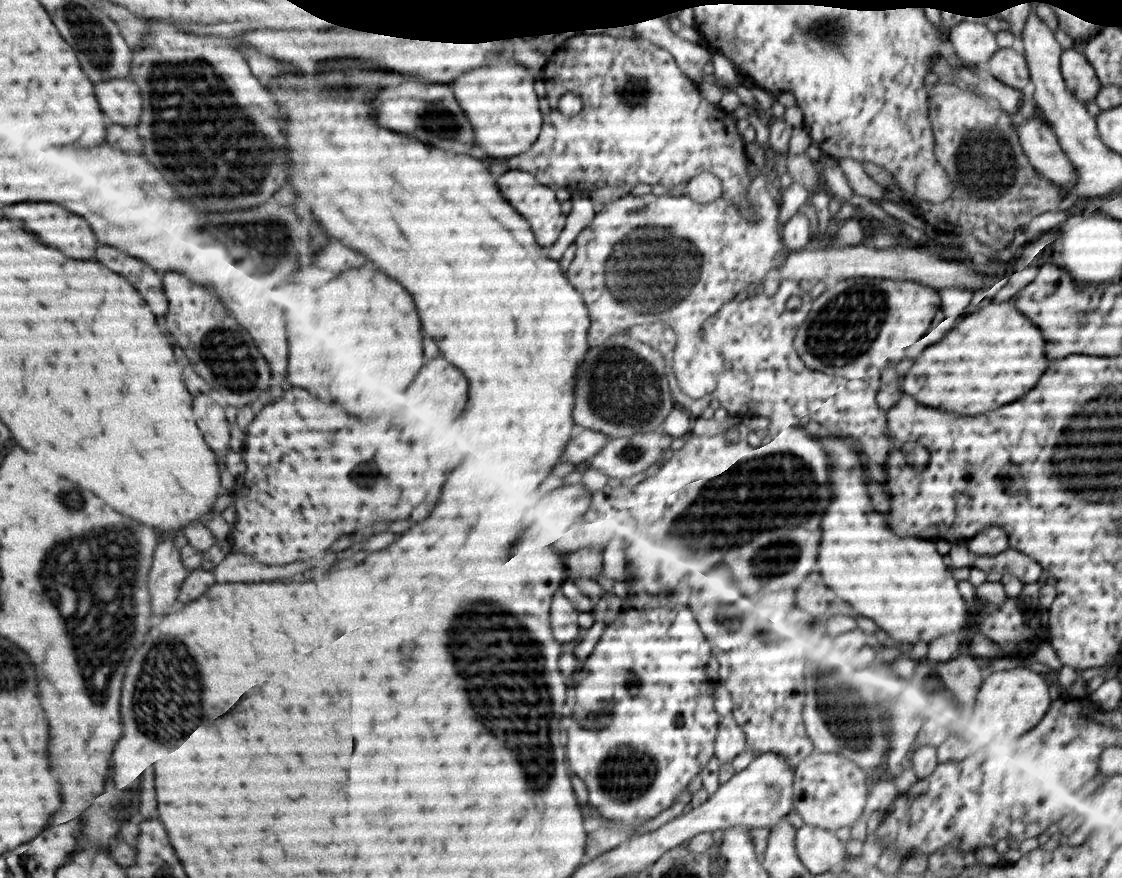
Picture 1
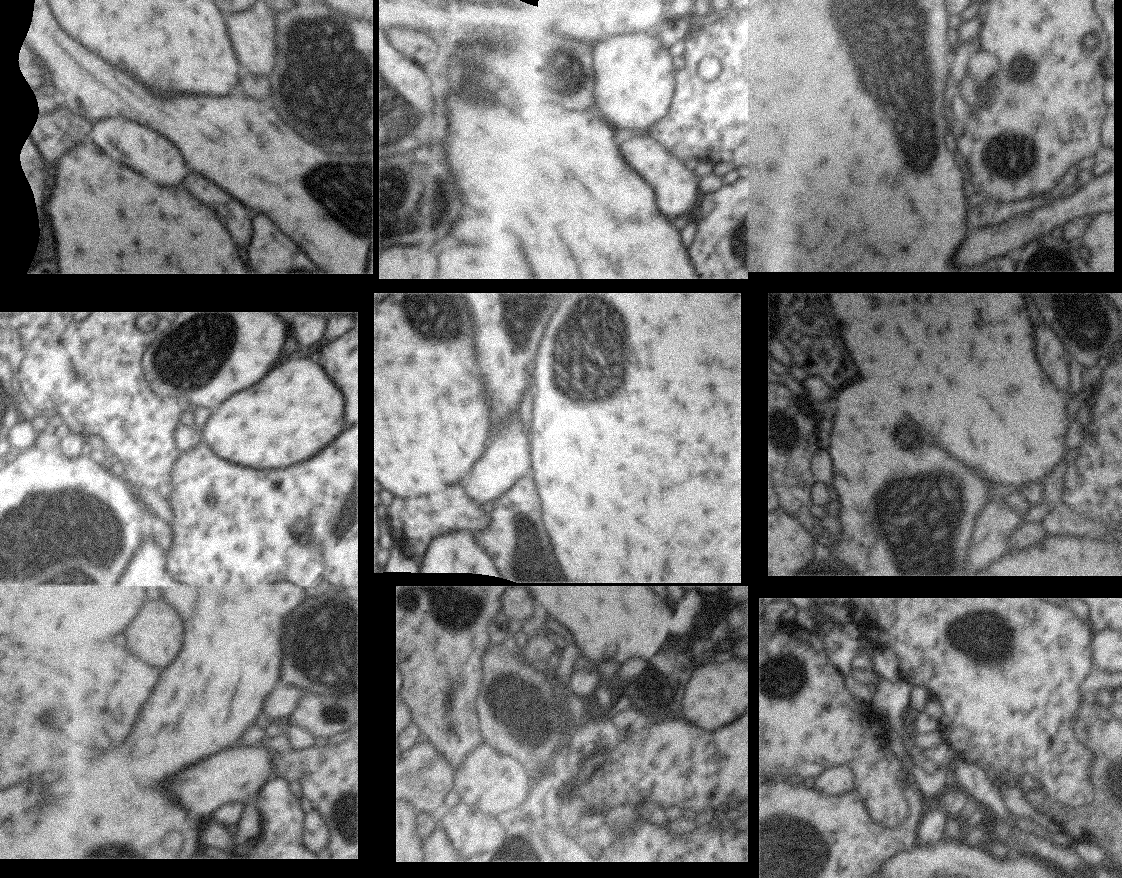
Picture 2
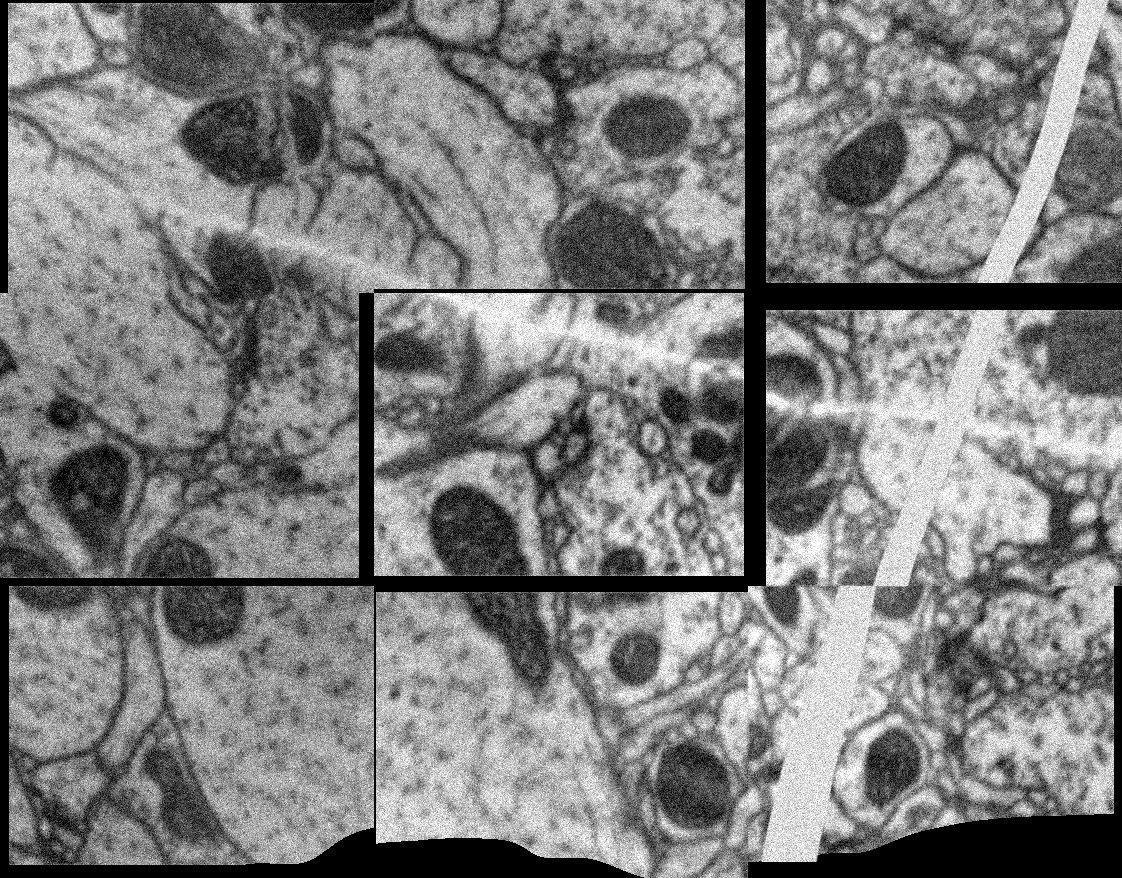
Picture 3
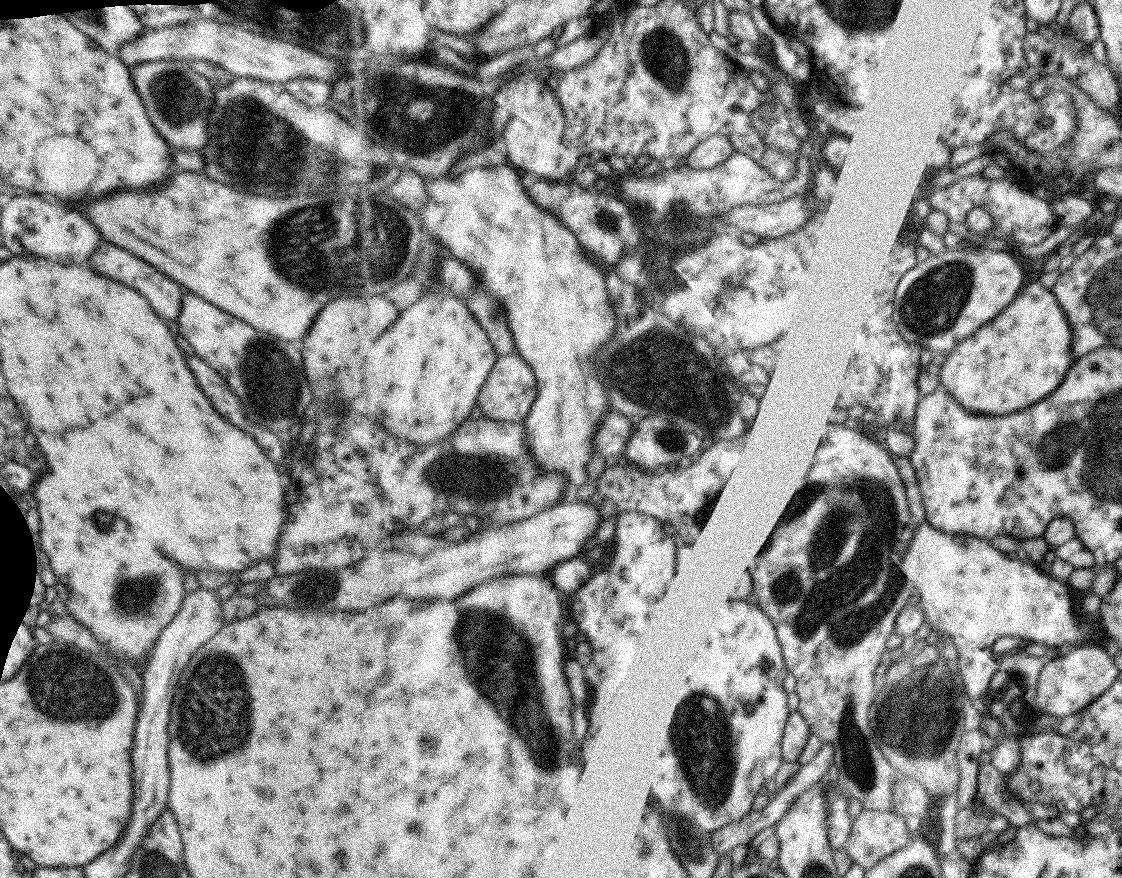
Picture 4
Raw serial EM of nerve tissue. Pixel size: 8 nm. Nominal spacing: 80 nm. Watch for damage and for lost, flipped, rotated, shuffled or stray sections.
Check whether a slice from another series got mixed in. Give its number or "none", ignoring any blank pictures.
none

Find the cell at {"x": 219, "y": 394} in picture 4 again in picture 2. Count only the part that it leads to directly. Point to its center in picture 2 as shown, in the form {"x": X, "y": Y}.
{"x": 1053, "y": 356}

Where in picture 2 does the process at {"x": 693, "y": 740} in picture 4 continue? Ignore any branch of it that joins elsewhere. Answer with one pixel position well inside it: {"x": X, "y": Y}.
{"x": 1049, "y": 109}

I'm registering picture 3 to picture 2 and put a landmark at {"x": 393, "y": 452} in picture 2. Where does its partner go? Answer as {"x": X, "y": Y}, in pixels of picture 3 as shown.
{"x": 30, "y": 719}

